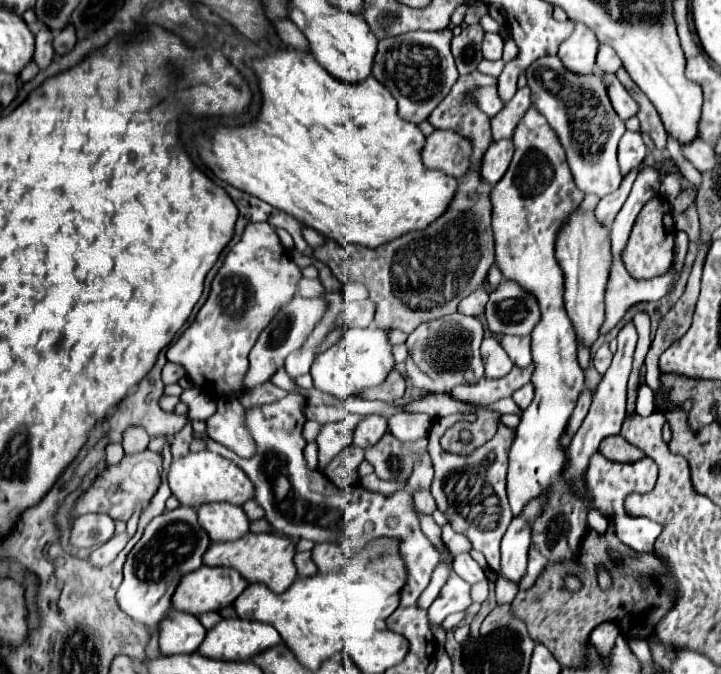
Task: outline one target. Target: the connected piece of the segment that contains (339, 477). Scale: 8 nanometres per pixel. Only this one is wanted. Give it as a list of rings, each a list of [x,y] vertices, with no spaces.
[[[356,445],[346,447],[344,451],[340,451],[340,455],[336,455],[336,459],[332,459],[332,463],[328,463],[328,467],[324,467],[324,475],[340,489],[348,489],[350,485],[356,483],[358,479],[358,465],[364,461],[364,453],[362,449],[358,449]]]

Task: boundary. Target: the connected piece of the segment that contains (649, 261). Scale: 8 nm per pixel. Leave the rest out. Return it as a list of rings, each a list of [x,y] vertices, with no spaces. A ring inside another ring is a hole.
[[[656,197],[644,205],[640,215],[636,217],[636,223],[632,227],[632,233],[628,237],[628,243],[624,247],[622,263],[628,269],[628,273],[634,279],[652,279],[658,275],[664,275],[672,267],[674,259],[674,221],[672,211],[666,199]]]

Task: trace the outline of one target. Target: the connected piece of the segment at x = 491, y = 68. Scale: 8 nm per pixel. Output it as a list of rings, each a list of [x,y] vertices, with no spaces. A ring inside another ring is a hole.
[[[500,59],[500,61],[482,61],[480,65],[478,65],[478,71],[480,73],[486,73],[486,75],[492,75],[492,77],[498,77],[500,73],[502,73],[502,69],[504,69],[504,61]]]

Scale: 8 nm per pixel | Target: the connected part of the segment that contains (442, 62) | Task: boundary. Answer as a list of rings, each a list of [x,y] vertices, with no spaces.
[[[412,31],[400,37],[382,39],[374,59],[372,75],[392,93],[398,101],[398,113],[402,119],[422,123],[438,107],[438,103],[450,93],[458,79],[458,69],[450,53],[452,31]]]

